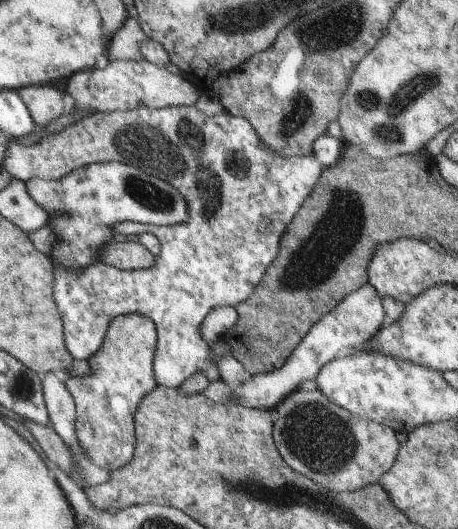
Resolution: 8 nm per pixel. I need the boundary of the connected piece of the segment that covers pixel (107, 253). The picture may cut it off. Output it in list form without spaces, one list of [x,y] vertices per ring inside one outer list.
[[[135,242],[110,243],[103,248],[99,261],[127,272],[155,266],[155,256],[143,244]]]

